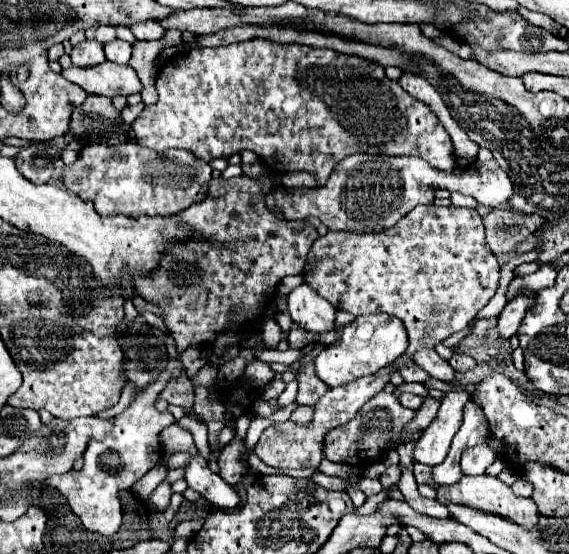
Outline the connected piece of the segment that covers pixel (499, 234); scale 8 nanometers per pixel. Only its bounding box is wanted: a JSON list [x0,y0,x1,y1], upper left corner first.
[482,208,544,256]

